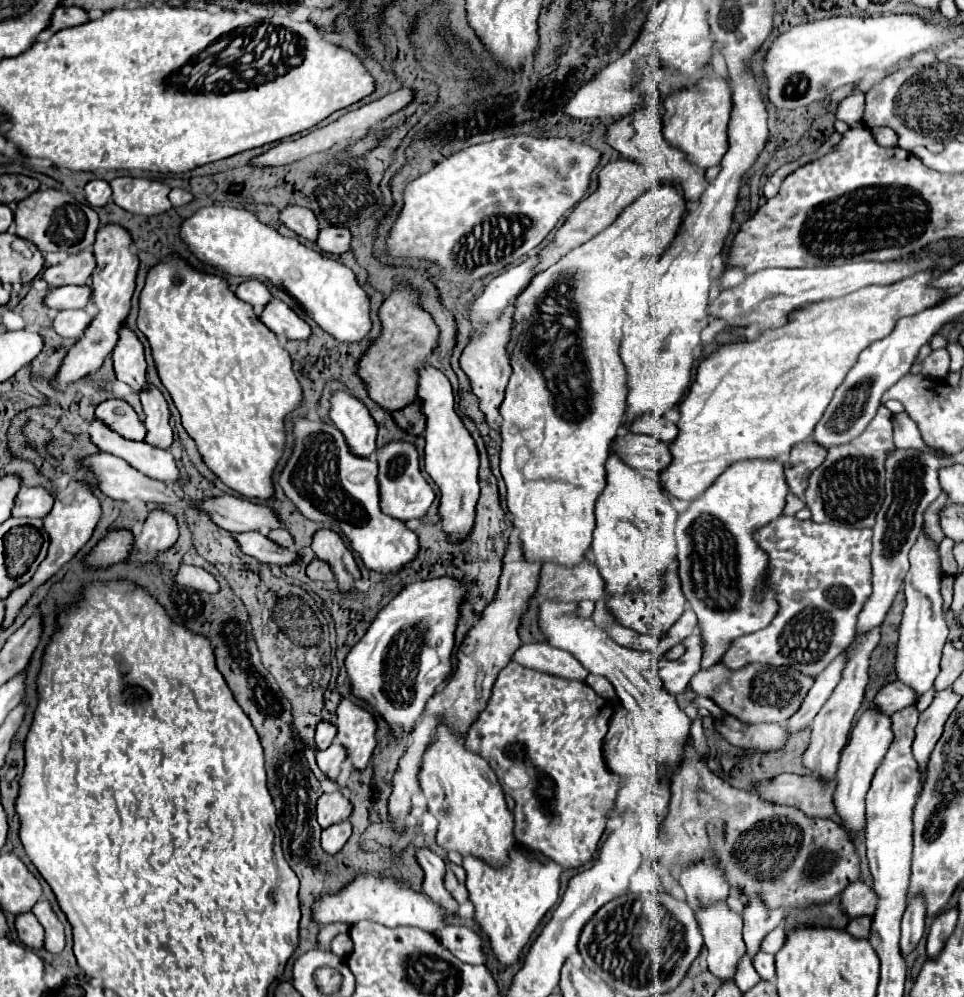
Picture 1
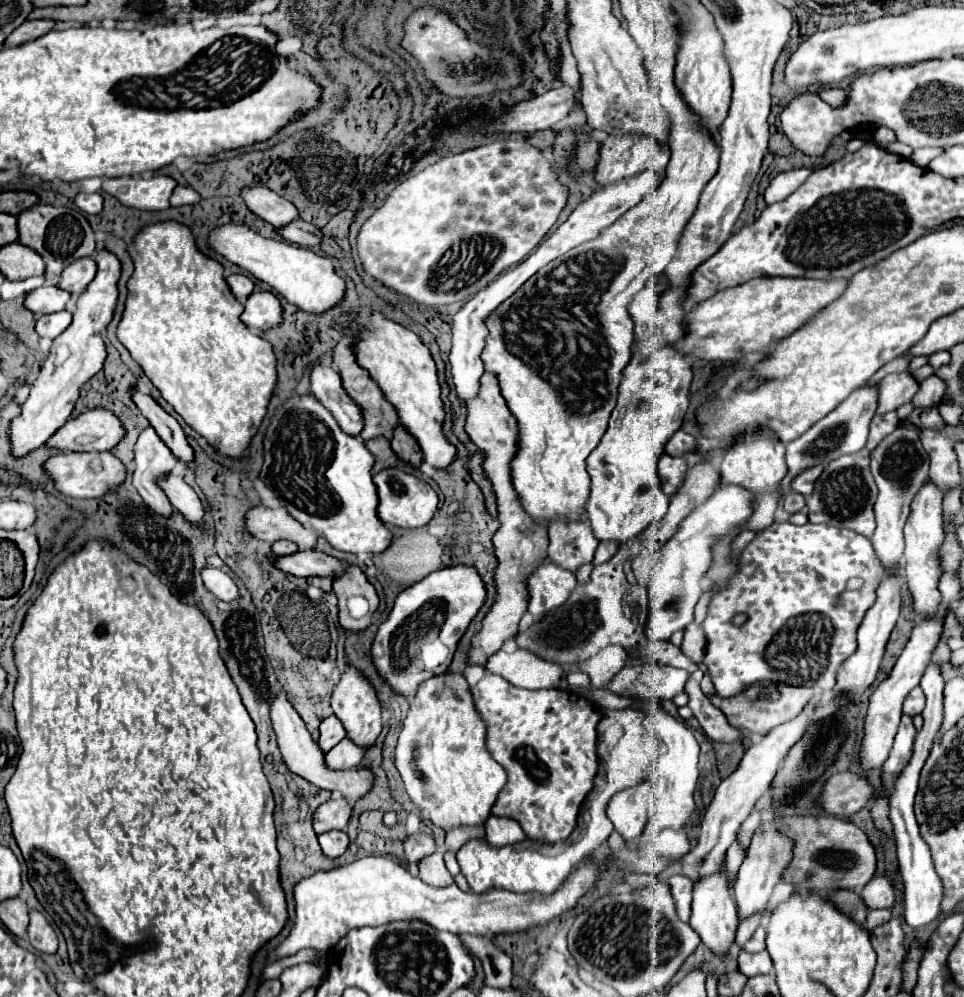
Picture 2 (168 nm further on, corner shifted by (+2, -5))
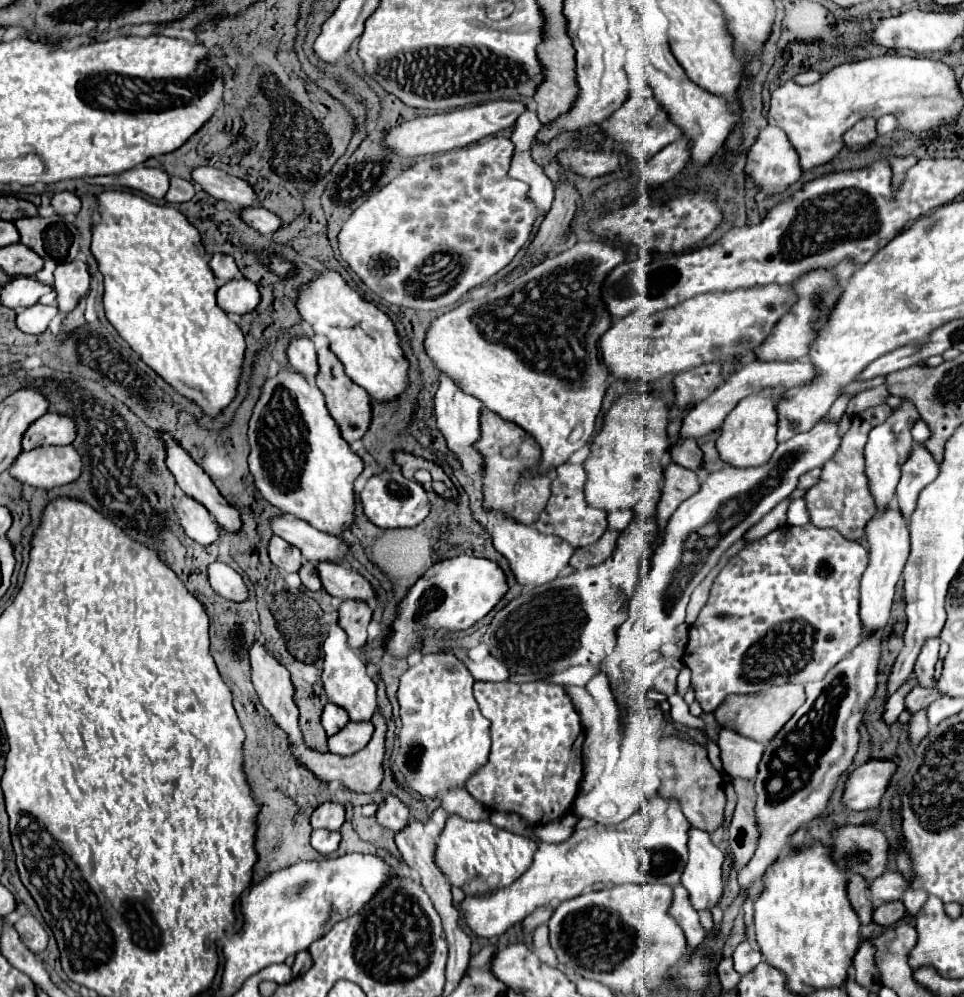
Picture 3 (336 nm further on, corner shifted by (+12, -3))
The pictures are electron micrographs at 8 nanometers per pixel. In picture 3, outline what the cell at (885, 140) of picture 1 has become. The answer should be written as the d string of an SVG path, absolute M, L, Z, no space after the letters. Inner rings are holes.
M894 115L880 117L880 119L878 119L878 133L880 133L880 135L886 135L886 133L894 131L894 129L896 129L896 125L898 125L898 121L896 121L896 117L894 117Z

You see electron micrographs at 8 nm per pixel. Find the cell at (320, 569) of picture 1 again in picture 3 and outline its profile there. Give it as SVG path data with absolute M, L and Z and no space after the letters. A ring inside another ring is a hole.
M306 561L302 567L300 567L300 579L302 583L310 589L310 591L318 591L322 587L320 583L320 577L318 577L318 571L316 571L316 565Z

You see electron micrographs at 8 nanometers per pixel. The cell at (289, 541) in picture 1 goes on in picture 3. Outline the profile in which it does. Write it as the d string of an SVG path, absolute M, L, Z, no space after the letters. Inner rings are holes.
M274 535L270 539L270 547L268 547L270 559L276 567L280 567L286 573L298 573L298 569L302 567L302 553L300 549L296 549L294 545L290 545L288 541L284 541L282 537Z

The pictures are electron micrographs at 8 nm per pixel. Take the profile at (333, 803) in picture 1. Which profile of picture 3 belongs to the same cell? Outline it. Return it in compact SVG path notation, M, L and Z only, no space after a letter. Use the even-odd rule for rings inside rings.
M322 803L312 813L312 825L316 825L314 829L338 831L342 823L344 823L344 807L338 803Z

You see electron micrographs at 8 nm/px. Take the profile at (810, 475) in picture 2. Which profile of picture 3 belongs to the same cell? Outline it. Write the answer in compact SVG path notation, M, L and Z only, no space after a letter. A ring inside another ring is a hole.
M812 469L810 473L804 473L800 477L800 481L798 481L798 489L810 489L810 487L814 487L818 477L820 477L820 469Z

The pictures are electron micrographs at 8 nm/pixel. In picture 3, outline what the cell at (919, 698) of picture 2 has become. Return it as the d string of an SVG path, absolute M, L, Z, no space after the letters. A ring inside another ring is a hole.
M914 687L908 697L906 697L906 709L910 713L918 713L918 709L926 709L932 701L944 697L944 693L940 689L922 689L922 687Z

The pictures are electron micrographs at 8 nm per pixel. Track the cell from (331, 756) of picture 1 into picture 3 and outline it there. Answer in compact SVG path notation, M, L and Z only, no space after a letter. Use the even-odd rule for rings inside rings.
M350 721L346 727L334 733L334 737L328 739L328 747L336 755L354 755L356 751L364 749L364 745L372 739L372 733L372 721Z

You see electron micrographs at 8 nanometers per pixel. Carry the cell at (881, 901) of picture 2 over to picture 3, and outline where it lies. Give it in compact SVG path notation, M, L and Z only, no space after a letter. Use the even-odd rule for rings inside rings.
M886 871L884 875L880 875L878 879L872 881L870 885L870 897L878 899L878 901L898 901L902 897L902 893L908 887L908 879L900 877L900 873L896 871Z

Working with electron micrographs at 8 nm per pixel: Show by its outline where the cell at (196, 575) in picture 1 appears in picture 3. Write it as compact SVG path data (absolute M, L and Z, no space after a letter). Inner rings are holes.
M220 561L212 563L208 567L208 579L210 579L212 589L220 597L230 599L230 601L246 601L248 599L248 587L246 587L244 577L230 565L220 563Z

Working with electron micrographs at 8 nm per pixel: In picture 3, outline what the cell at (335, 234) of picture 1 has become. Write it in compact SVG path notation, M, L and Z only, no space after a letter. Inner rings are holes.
M264 207L240 209L240 217L242 217L250 227L254 227L258 233L262 233L262 235L274 233L276 229L280 229L280 227L284 225L284 223L280 221L280 217L276 217L274 213L270 213L270 211L264 209Z

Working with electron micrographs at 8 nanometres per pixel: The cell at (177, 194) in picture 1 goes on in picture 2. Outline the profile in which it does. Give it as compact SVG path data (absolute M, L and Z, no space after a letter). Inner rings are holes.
M176 187L176 191L170 197L170 205L172 207L192 205L192 203L198 203L198 201L200 201L200 195L194 189L190 189L190 187Z

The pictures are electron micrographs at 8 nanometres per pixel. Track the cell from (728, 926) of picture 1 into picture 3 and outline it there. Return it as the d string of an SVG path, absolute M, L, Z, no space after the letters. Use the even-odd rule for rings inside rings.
M688 829L690 859L682 873L682 885L690 893L696 911L712 909L722 897L722 861L724 853L712 843L706 831Z

